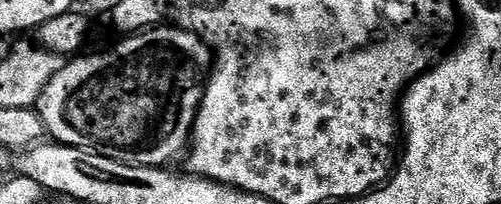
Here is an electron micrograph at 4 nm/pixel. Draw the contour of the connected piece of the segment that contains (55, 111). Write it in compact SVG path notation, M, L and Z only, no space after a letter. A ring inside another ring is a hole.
M162 24L151 30L143 30L139 34L131 34L122 37L121 42L114 44L110 50L105 50L102 54L85 54L73 56L66 61L63 68L59 68L59 72L55 72L55 76L51 76L51 80L47 84L47 88L43 88L43 92L39 96L35 107L37 115L43 120L48 137L52 141L63 146L74 146L80 150L89 150L92 154L102 154L116 162L122 162L128 166L156 166L164 167L165 162L169 162L172 158L177 158L186 153L187 147L191 142L191 131L193 125L197 122L197 113L201 107L201 101L205 95L205 84L209 81L209 76L215 61L215 55L211 49L210 43L206 42L202 35L194 32L192 29L172 30L168 24Z

